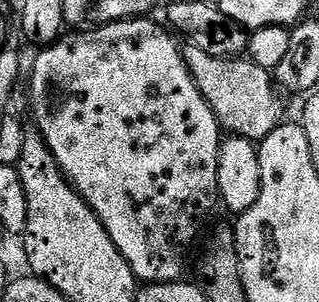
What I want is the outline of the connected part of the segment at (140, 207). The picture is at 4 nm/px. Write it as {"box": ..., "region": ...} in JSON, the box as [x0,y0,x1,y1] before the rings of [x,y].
{"box":[28,18,223,285],"region":[[[150,18],[117,20],[111,24],[95,27],[90,30],[94,32],[86,32],[83,36],[63,35],[53,44],[43,47],[38,52],[39,56],[35,58],[34,65],[31,68],[29,65],[28,68],[28,76],[30,72],[30,112],[34,115],[35,124],[33,127],[56,158],[67,182],[74,187],[75,192],[80,194],[80,198],[84,198],[84,202],[88,202],[96,218],[100,218],[104,230],[108,230],[108,238],[112,238],[112,242],[116,242],[116,250],[124,254],[124,262],[128,262],[135,277],[147,285],[178,282],[185,277],[182,275],[186,272],[186,259],[190,256],[190,247],[194,243],[195,245],[199,243],[203,235],[202,227],[205,226],[214,204],[216,208],[219,203],[218,152],[222,149],[223,142],[218,120],[212,114],[208,102],[200,94],[198,87],[194,85],[194,79],[182,60],[179,41],[161,23],[160,25],[153,24],[152,21],[153,19]]]}

